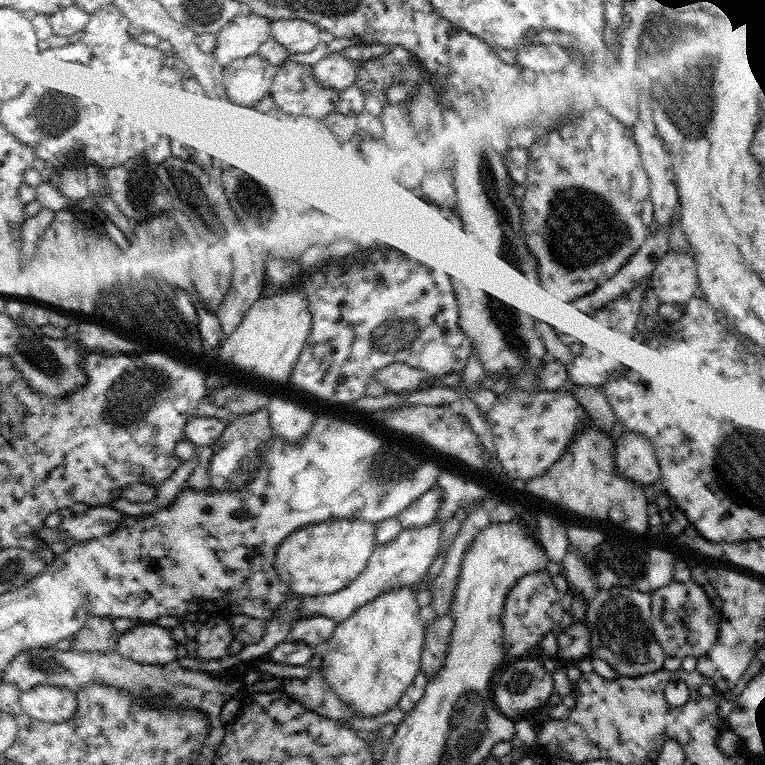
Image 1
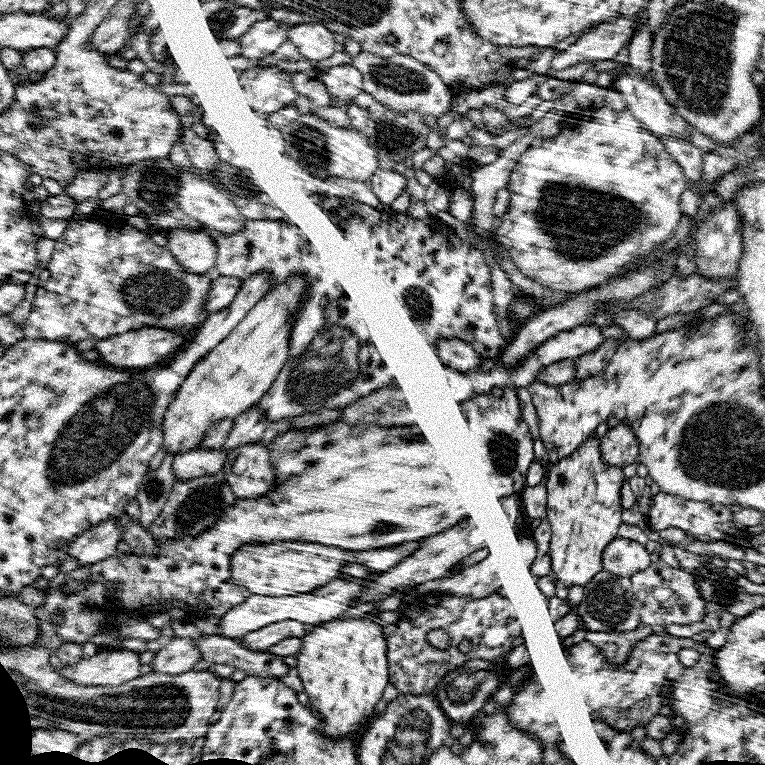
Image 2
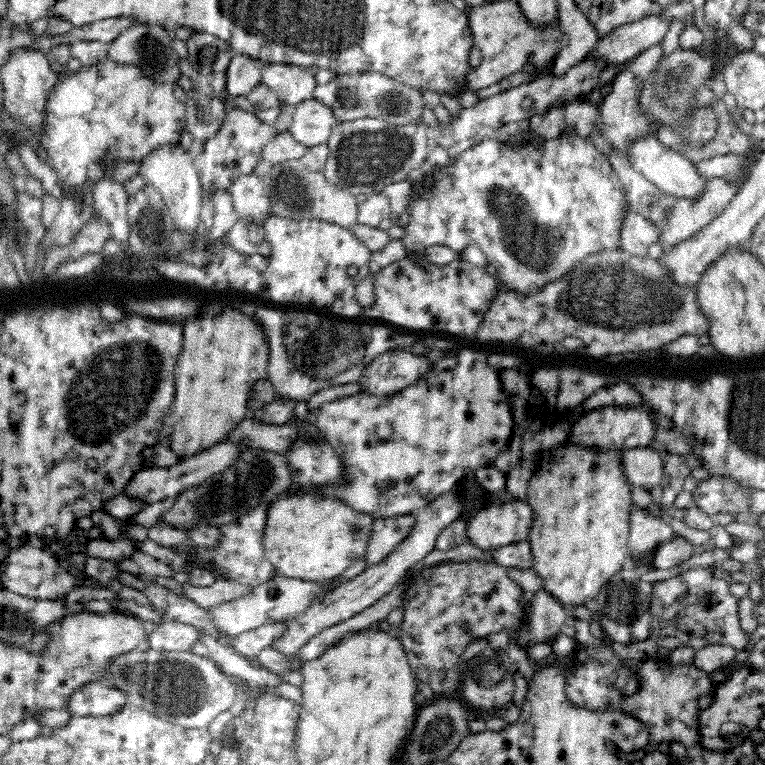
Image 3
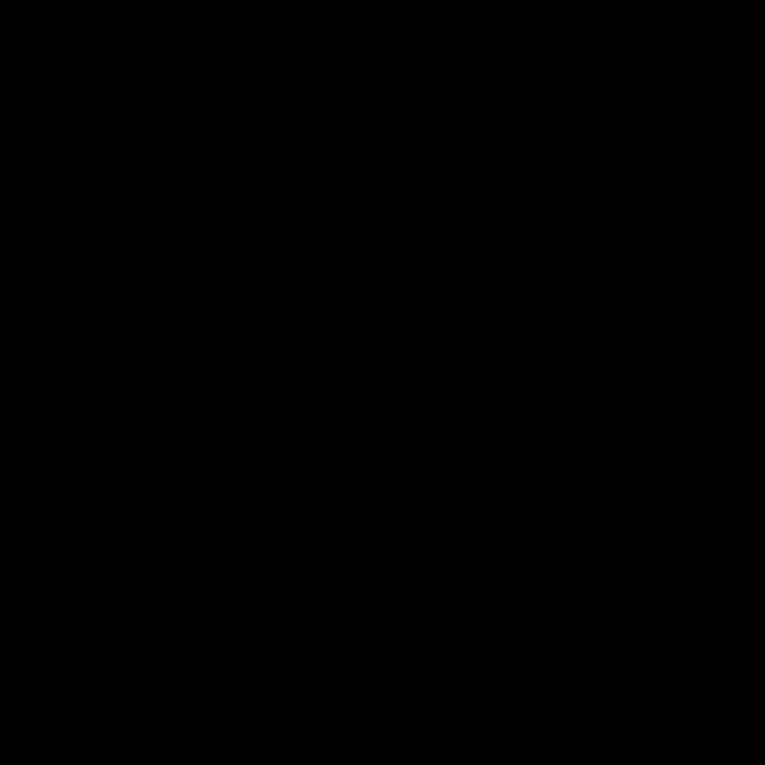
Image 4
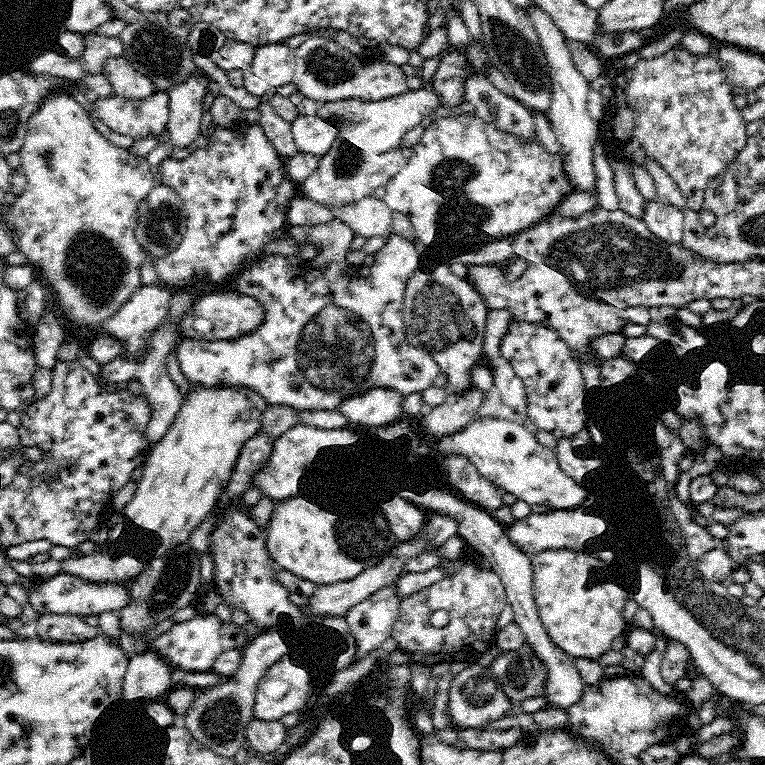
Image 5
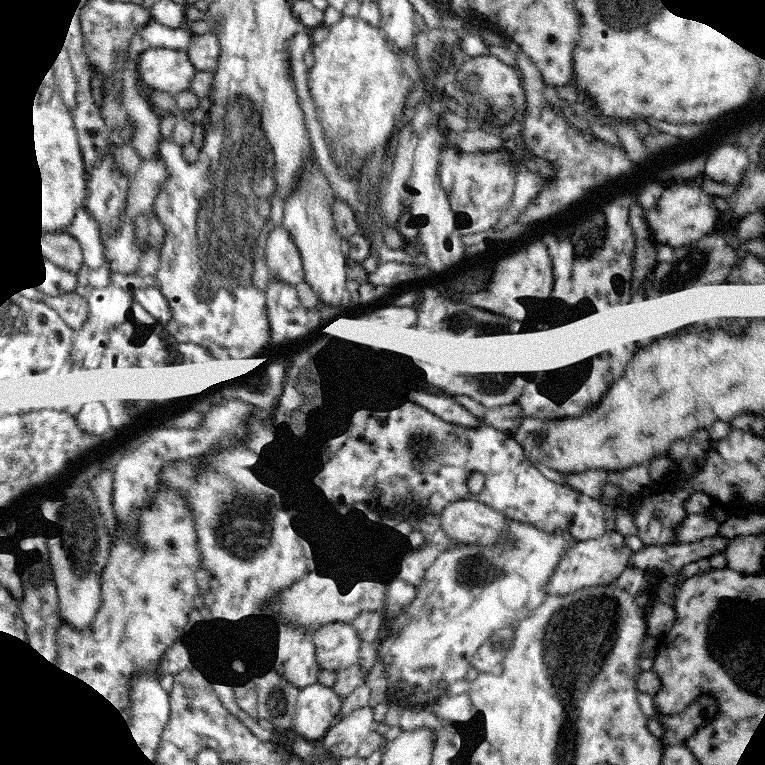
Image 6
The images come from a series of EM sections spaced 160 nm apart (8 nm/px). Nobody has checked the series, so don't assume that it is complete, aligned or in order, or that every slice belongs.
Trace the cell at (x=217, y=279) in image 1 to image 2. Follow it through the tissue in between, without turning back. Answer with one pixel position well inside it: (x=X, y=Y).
(x=203, y=201)

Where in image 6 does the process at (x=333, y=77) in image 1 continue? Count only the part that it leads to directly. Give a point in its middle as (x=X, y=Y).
(x=336, y=646)

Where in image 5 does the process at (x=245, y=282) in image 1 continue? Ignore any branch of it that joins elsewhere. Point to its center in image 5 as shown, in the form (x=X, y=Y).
(x=91, y=440)

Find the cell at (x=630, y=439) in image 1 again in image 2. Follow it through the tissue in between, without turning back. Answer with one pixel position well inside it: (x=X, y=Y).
(x=619, y=445)

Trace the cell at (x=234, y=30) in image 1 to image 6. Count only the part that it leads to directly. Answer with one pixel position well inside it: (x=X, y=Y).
(x=345, y=737)

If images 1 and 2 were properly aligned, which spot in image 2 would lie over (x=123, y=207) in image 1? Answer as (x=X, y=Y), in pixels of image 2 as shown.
(x=137, y=193)

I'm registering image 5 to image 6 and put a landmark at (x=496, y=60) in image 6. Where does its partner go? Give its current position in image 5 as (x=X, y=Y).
(x=470, y=724)

